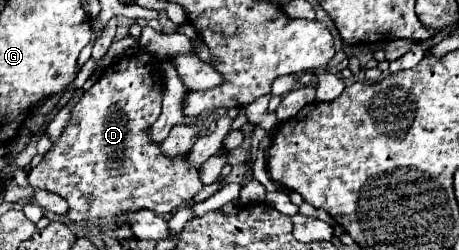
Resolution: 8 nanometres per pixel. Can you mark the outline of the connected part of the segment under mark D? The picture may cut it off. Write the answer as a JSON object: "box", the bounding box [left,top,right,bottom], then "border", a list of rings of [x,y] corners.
{"box":[28,56,202,224],"border":[[[148,56],[146,66],[129,64],[124,57],[111,68],[104,70],[94,86],[90,86],[80,102],[72,108],[70,120],[58,138],[58,142],[44,154],[42,162],[34,170],[34,178],[28,178],[32,188],[46,188],[62,196],[68,204],[68,218],[74,222],[94,222],[94,224],[114,224],[116,216],[132,210],[152,210],[156,214],[166,214],[172,208],[192,200],[194,194],[202,190],[198,170],[190,164],[188,156],[168,158],[162,154],[160,146],[150,138],[150,126],[160,116],[160,72],[152,68],[152,58]]]}

